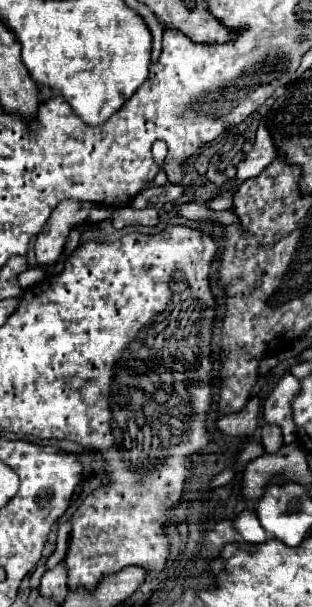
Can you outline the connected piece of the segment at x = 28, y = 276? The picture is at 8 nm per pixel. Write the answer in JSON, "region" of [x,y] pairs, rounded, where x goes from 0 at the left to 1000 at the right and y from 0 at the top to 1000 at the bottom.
{"region":[[[103,440],[103,443],[83,443],[77,450],[58,453],[58,466],[64,466],[71,476],[90,476],[90,473],[103,473],[109,466],[122,466],[135,456],[141,456],[141,446],[122,443],[122,440]]]}

